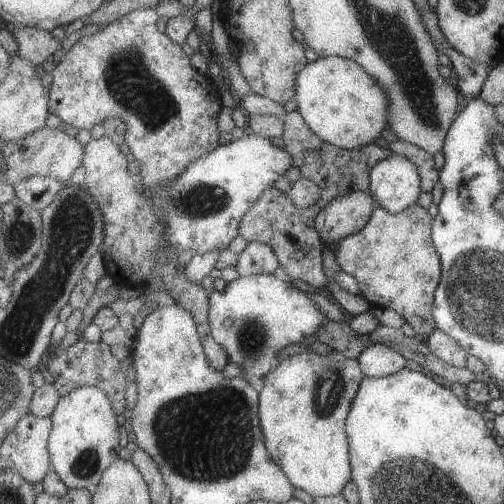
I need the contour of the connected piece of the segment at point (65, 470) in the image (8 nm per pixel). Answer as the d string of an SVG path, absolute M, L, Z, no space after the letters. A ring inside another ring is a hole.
M85 386L61 398L51 418L53 429L50 435L49 451L52 465L70 490L89 489L93 491L102 482L104 473L119 459L119 450L121 450L119 420L112 406L112 400L102 389Z

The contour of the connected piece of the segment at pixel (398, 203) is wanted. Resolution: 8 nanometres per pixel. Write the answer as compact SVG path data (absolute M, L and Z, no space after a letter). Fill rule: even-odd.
M393 154L372 169L369 194L391 213L409 209L421 192L420 167L406 154Z

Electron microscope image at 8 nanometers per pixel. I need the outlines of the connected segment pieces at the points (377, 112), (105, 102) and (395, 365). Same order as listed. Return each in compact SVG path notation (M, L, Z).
M320 57L313 63L305 66L304 70L295 78L296 112L307 122L309 129L317 134L324 142L330 143L341 149L355 149L379 142L377 138L383 130L389 130L388 118L388 94L384 88L376 82L373 76L369 75L353 60L341 57Z
M141 8L141 10L132 11L114 20L110 26L107 26L94 36L85 36L75 48L71 48L71 52L65 56L65 62L61 62L55 70L53 70L53 90L51 90L50 112L61 119L63 127L73 131L91 129L95 124L104 122L106 119L116 118L117 121L125 123L126 130L124 135L125 142L129 145L136 164L139 165L140 173L143 176L143 182L150 187L158 185L168 185L169 182L176 181L178 177L200 157L204 157L210 151L216 150L220 145L219 138L219 113L222 110L221 90L215 86L208 75L203 75L199 70L193 68L193 62L188 53L188 49L175 43L165 32L161 32L157 28L157 20L159 20L158 11L151 8Z
M380 343L369 346L358 360L366 377L387 377L407 366L407 360L399 352Z

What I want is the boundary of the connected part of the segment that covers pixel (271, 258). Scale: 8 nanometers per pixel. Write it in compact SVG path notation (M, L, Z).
M254 241L239 248L236 268L242 275L272 274L279 268L279 260L277 260L277 254L271 246Z

